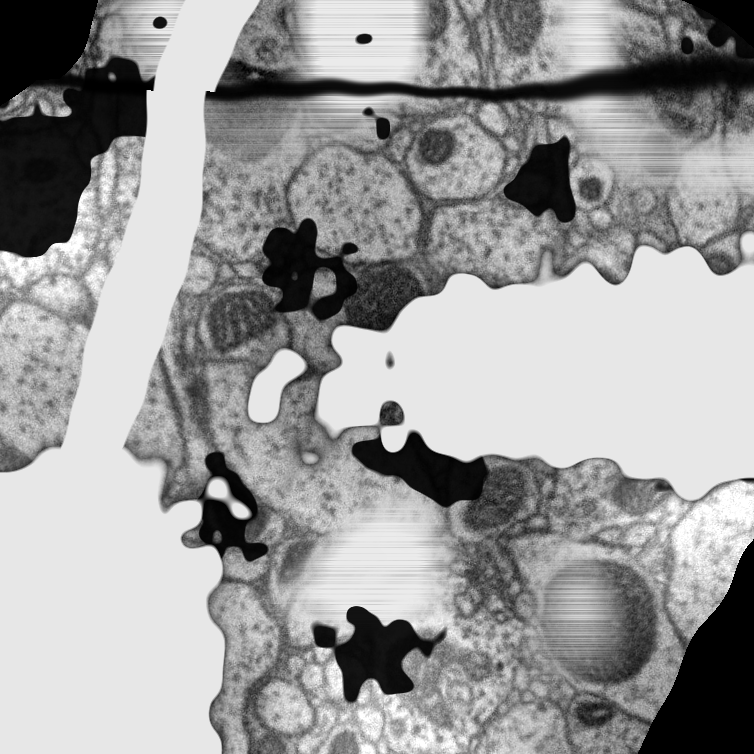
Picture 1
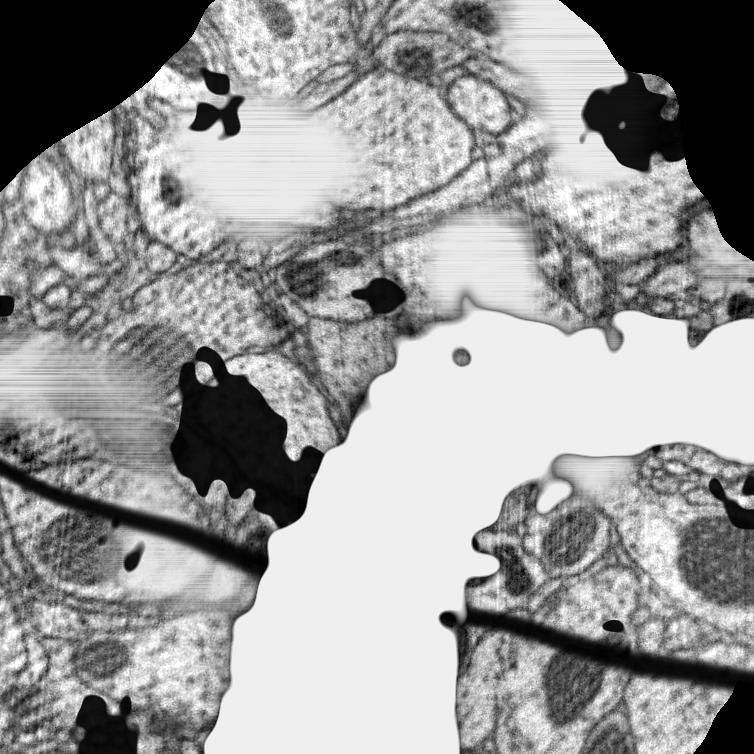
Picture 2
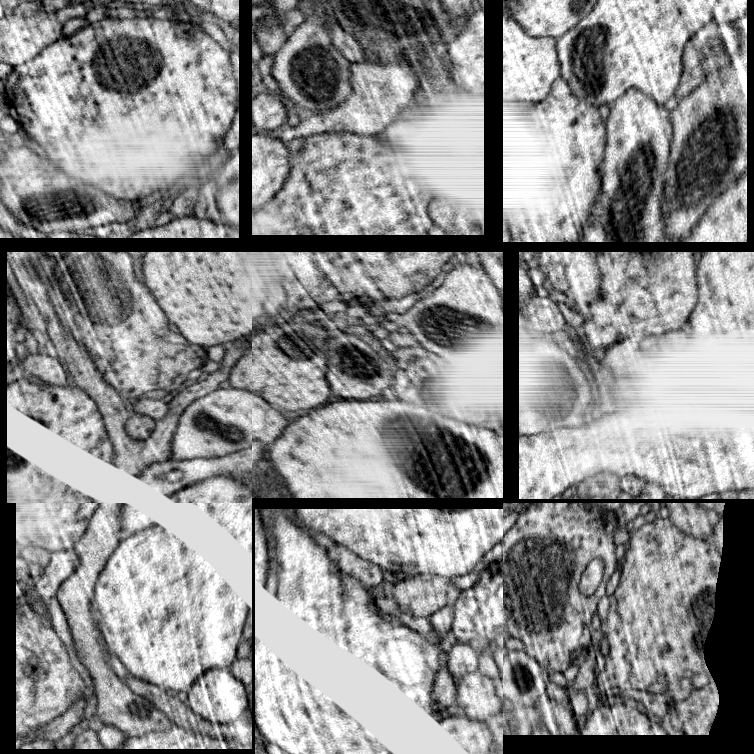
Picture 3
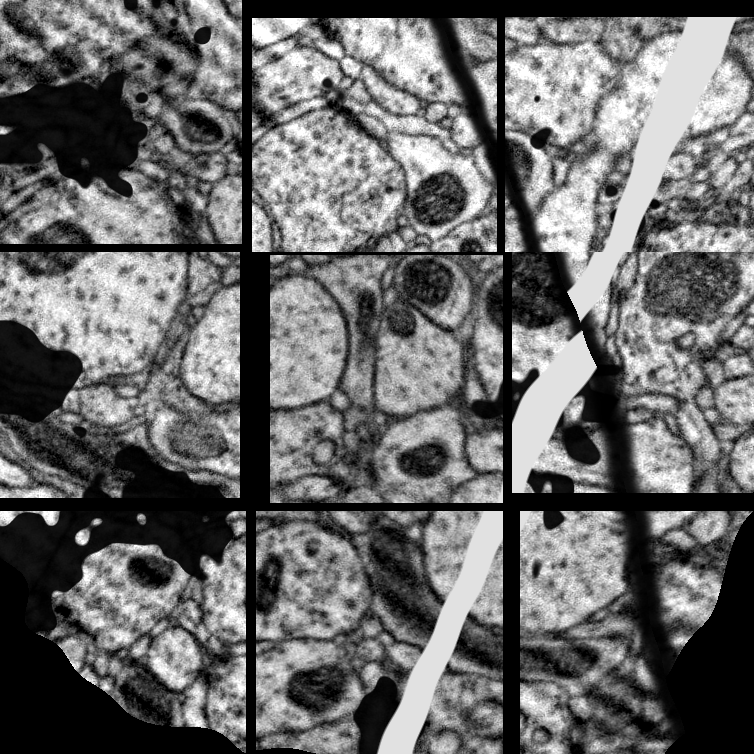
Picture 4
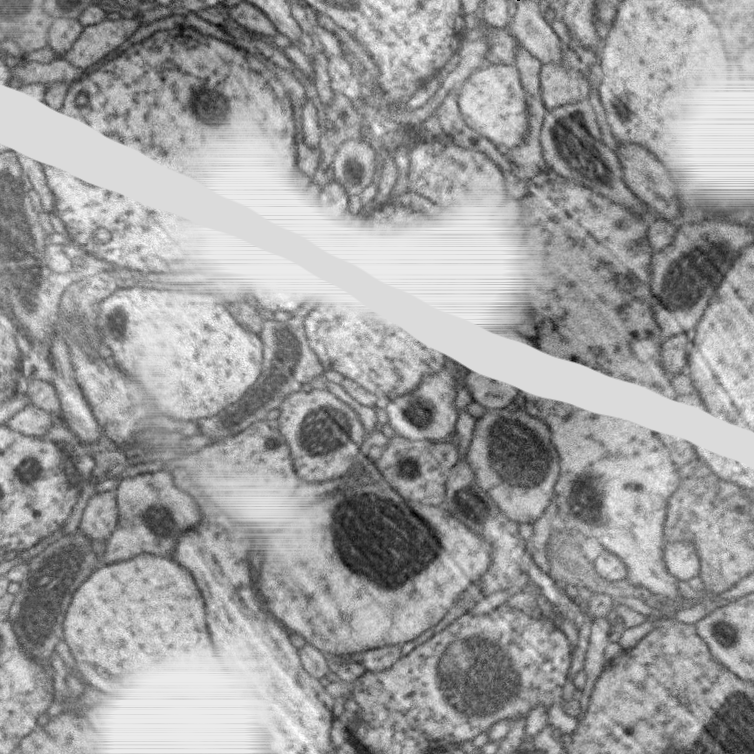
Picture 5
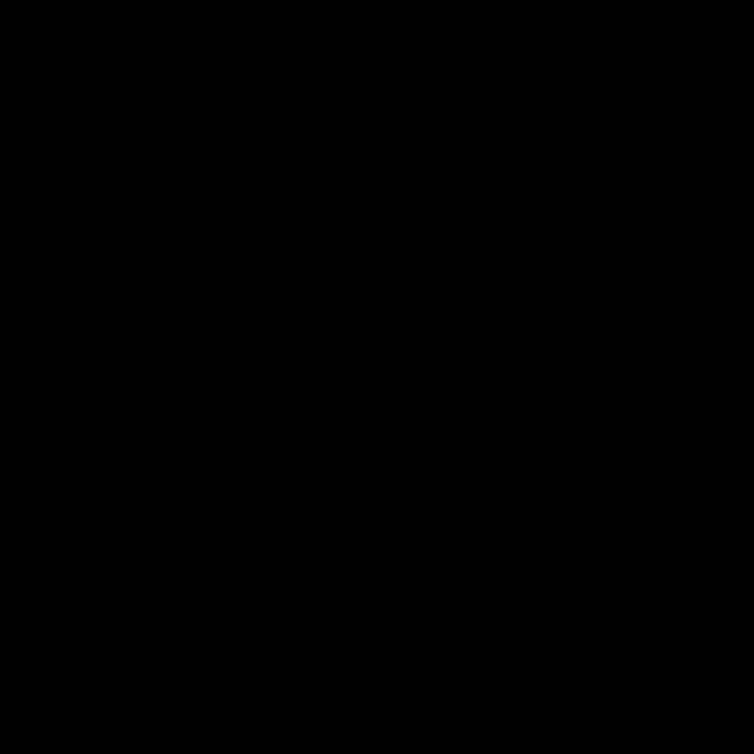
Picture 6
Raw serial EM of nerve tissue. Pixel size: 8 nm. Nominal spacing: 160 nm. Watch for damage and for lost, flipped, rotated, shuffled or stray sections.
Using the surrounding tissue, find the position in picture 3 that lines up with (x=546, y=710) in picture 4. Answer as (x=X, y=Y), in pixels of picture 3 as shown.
(x=77, y=718)

